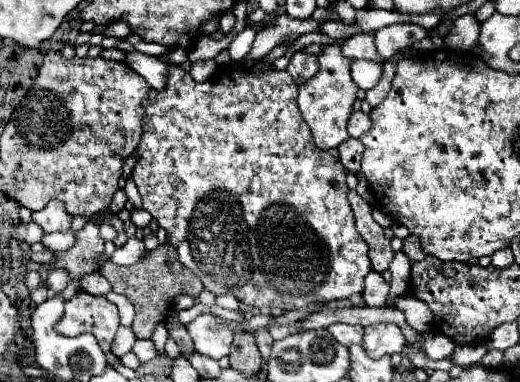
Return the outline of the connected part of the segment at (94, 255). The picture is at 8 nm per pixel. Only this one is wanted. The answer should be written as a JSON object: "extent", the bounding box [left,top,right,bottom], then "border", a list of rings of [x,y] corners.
{"extent":[30,222,104,304],"border":[[[88,222],[80,232],[76,232],[76,244],[66,252],[56,252],[56,260],[50,264],[40,266],[42,286],[30,292],[32,304],[42,304],[48,298],[48,272],[62,268],[68,272],[70,280],[78,280],[88,272],[96,272],[100,268],[100,260],[104,256],[104,240],[100,238],[98,224]]]}

